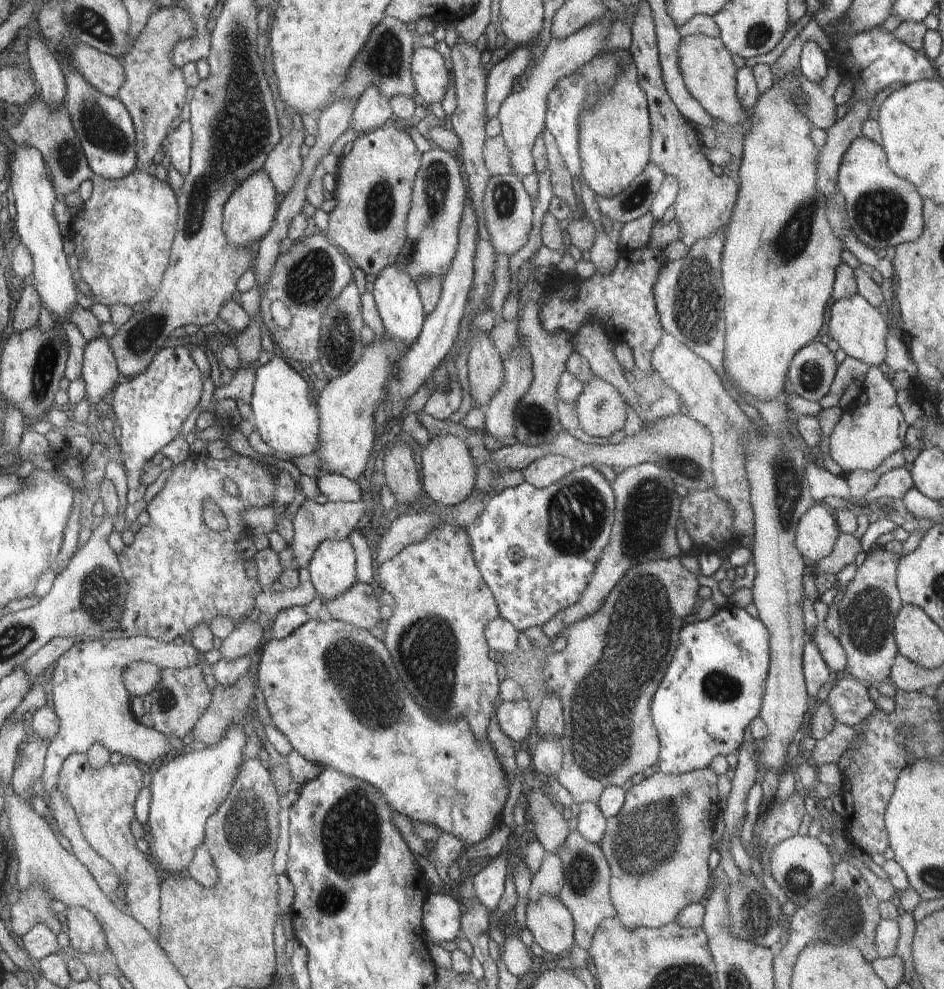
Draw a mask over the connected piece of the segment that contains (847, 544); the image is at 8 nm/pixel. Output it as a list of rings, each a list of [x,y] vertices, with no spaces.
[[[839,533],[832,554],[818,561],[816,564],[810,564],[812,576],[815,577],[820,573],[834,574],[836,576],[846,566],[854,565],[856,556],[858,556],[862,549],[859,538],[851,534]]]

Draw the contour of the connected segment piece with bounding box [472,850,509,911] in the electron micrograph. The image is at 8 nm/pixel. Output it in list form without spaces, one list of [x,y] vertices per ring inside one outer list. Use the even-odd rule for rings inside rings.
[[[504,850],[485,868],[472,877],[476,898],[478,898],[489,911],[497,908],[504,894],[506,868],[509,868],[507,864],[508,857],[509,852]]]

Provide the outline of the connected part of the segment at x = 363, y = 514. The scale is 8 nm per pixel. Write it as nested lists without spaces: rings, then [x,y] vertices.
[[[362,499],[356,502],[325,502],[304,500],[296,516],[293,518],[294,540],[289,544],[294,560],[298,562],[300,568],[308,568],[314,552],[318,546],[326,540],[346,540],[352,531],[360,527],[369,518],[369,512]]]

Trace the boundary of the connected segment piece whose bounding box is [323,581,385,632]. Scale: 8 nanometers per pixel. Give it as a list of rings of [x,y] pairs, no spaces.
[[[356,582],[348,592],[334,600],[324,600],[332,618],[351,624],[370,632],[372,628],[384,626],[385,621],[380,617],[379,596],[377,587],[373,584]]]

